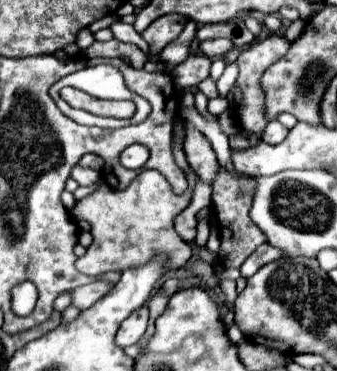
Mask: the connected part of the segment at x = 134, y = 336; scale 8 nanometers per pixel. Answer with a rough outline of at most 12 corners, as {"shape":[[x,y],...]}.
{"shape":[[140,306],[120,324],[116,344],[140,342],[148,326],[148,306]]}

